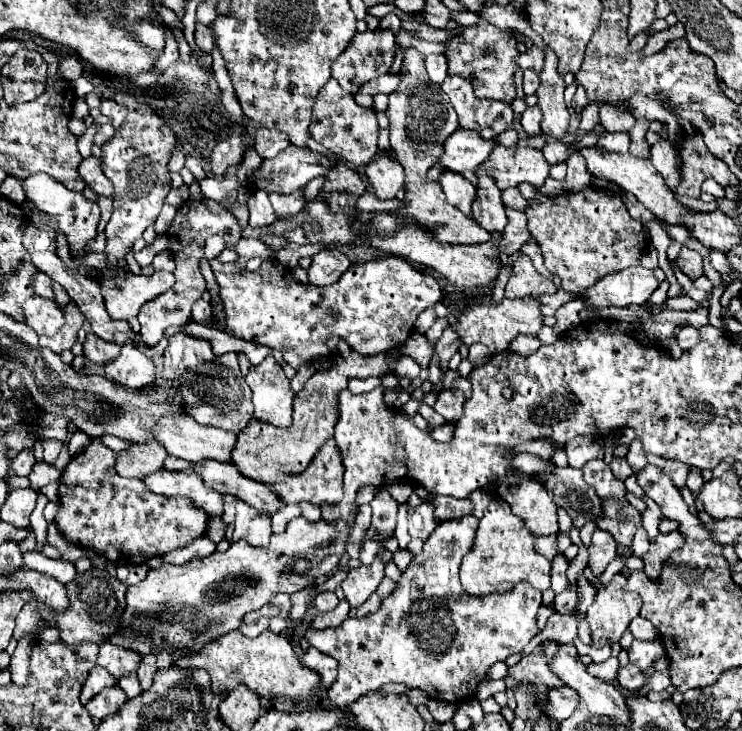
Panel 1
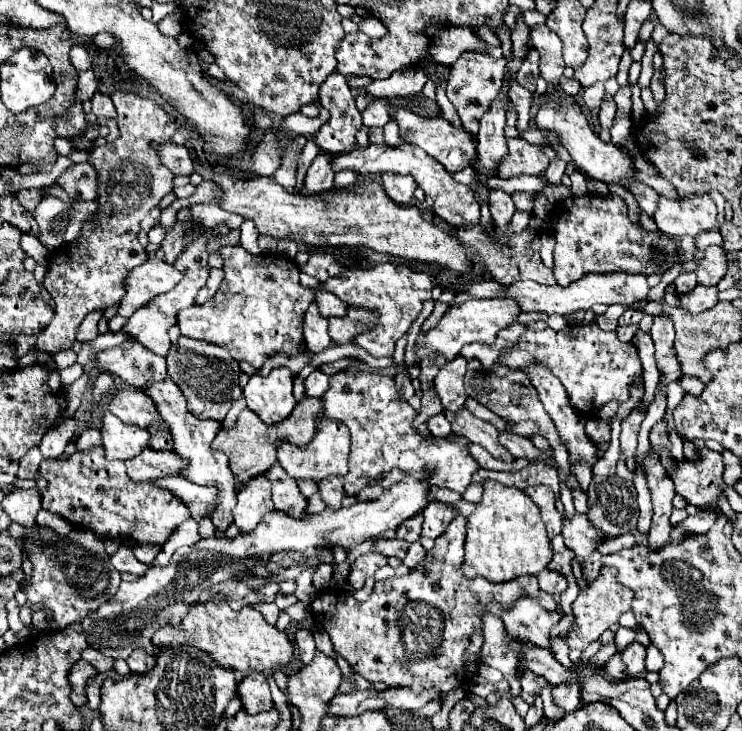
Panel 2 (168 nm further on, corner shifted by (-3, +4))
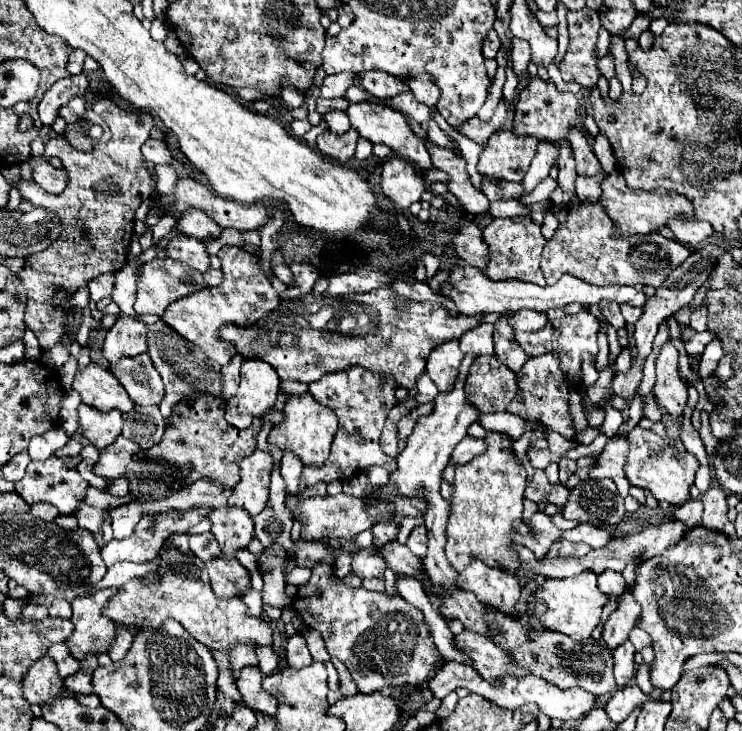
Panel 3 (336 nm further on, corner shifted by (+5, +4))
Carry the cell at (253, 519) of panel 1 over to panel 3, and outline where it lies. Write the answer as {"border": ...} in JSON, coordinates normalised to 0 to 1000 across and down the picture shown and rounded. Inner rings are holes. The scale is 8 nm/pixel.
{"border":[[[344,616],[336,627],[327,627],[322,632],[322,662],[314,668],[314,676],[309,681],[311,692],[330,695],[338,706],[346,706],[363,679],[363,651],[368,643],[368,629],[363,618]]]}

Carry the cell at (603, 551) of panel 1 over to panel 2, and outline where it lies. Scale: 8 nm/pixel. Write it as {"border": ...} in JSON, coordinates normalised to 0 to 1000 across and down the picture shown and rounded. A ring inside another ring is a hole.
{"border":[[[775,703],[772,711],[761,711],[756,731],[778,763],[794,763],[818,739],[818,733],[786,703]]]}

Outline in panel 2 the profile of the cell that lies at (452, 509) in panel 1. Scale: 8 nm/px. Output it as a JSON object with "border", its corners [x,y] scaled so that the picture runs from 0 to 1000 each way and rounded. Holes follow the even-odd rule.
{"border":[[[584,684],[573,692],[570,698],[570,706],[573,706],[573,714],[570,714],[570,731],[567,733],[575,733],[575,736],[589,736],[600,728],[600,720],[616,706],[619,700],[600,689],[600,687],[592,687],[592,684]]]}

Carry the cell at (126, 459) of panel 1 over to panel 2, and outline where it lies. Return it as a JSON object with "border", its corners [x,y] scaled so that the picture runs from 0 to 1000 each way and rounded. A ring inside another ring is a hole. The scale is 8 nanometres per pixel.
{"border":[[[150,564],[139,566],[139,613],[144,629],[177,629],[185,621],[190,621],[195,613],[201,613],[204,594],[198,588],[190,588],[187,583],[166,580],[158,569]]]}

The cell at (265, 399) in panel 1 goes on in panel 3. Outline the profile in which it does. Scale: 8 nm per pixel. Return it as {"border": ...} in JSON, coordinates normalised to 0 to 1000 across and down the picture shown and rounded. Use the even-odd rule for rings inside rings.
{"border":[[[349,490],[327,492],[322,536],[303,550],[303,575],[317,585],[336,585],[338,575],[349,572],[373,547],[377,521],[360,495]]]}

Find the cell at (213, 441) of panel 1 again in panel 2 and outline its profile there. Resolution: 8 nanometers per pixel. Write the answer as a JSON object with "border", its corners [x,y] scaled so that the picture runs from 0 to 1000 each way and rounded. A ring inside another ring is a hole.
{"border":[[[160,534],[150,544],[144,558],[150,561],[150,566],[155,566],[168,580],[182,580],[182,583],[190,583],[195,588],[204,583],[225,585],[206,544],[201,544],[190,534],[166,534],[166,536]]]}

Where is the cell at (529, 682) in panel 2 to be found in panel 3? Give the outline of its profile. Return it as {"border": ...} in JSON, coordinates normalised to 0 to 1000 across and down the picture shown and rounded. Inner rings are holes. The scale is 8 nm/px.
{"border":[[[624,859],[621,867],[613,867],[611,878],[619,892],[624,892],[627,897],[635,900],[635,906],[629,911],[635,911],[656,933],[664,933],[670,925],[683,922],[683,914],[691,911],[691,906],[686,906],[683,895],[678,895],[678,889],[673,889],[659,873],[643,867],[643,865],[635,865],[629,859]]]}

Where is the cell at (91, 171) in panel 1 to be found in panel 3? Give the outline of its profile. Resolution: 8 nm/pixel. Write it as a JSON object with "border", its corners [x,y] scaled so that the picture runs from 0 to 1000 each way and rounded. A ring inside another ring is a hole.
{"border":[[[58,222],[44,230],[44,249],[53,252],[66,265],[77,265],[88,260],[90,238],[85,230],[71,230],[66,222]]]}

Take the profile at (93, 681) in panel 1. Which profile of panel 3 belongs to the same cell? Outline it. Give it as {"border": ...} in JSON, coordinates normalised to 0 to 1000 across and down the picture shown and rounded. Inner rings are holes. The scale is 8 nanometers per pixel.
{"border":[[[53,900],[34,919],[31,927],[31,955],[39,963],[58,966],[69,955],[80,955],[85,949],[85,927],[77,922],[69,900]]]}

